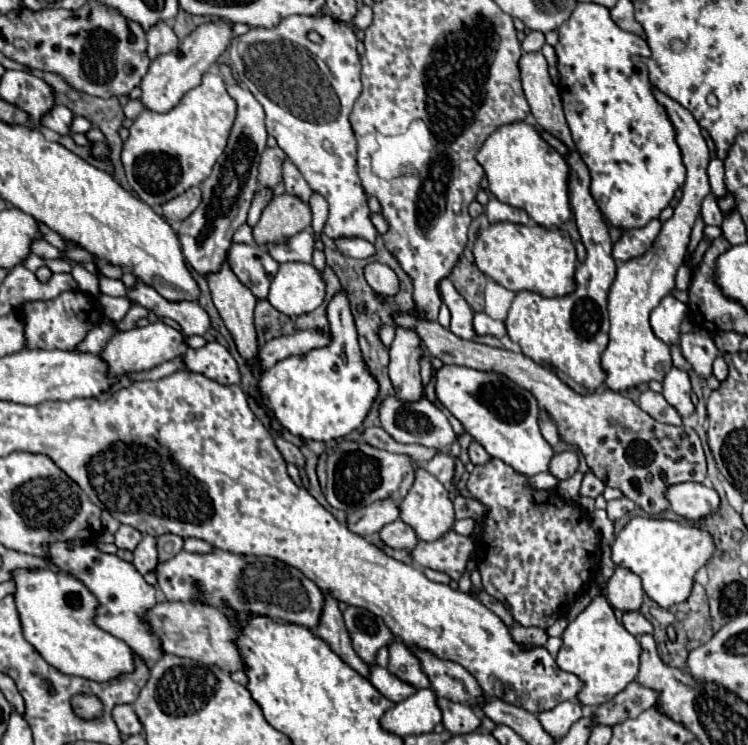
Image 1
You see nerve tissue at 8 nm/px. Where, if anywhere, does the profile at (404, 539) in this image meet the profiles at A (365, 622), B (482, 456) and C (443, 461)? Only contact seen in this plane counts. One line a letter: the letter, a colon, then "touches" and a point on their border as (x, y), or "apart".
A: apart
B: apart
C: apart

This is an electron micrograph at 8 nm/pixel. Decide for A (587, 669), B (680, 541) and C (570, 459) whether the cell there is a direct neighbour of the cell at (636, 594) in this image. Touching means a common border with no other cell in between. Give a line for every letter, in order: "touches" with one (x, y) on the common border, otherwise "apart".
A: touches (608, 601)
B: touches (633, 573)
C: apart

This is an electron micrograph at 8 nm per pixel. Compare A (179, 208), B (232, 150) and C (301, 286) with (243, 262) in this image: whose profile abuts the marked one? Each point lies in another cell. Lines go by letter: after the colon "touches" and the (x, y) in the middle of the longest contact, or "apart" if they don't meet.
A: apart
B: touches (227, 250)
C: touches (271, 280)

